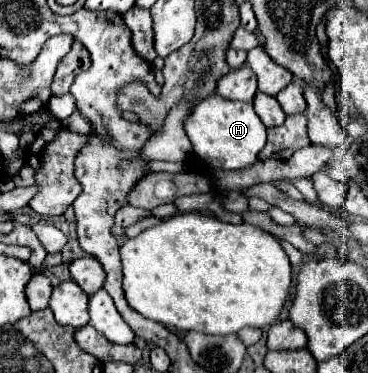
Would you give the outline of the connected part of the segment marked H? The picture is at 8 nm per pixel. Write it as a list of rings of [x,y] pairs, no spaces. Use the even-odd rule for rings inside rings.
[[[213,94],[201,100],[187,118],[187,136],[193,144],[193,152],[213,168],[237,170],[247,168],[257,160],[257,154],[265,146],[265,126],[255,114],[251,104],[231,102]]]

